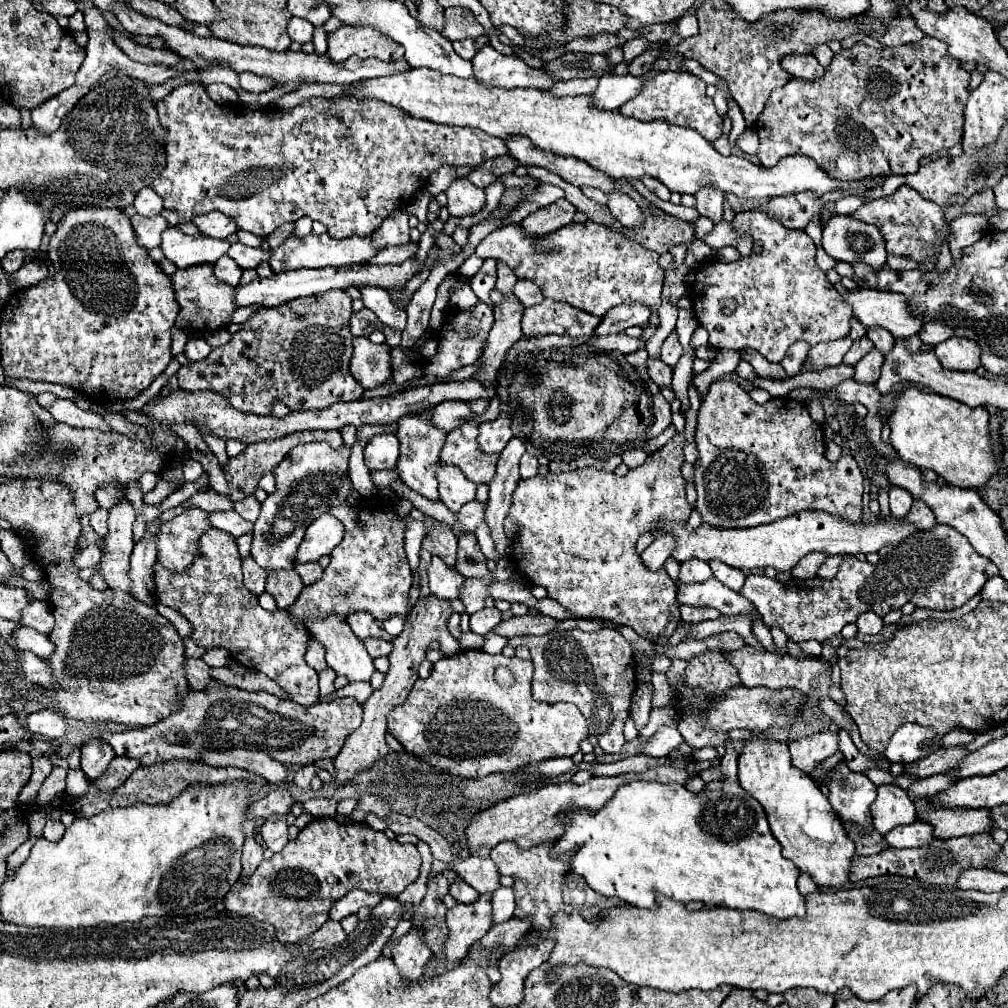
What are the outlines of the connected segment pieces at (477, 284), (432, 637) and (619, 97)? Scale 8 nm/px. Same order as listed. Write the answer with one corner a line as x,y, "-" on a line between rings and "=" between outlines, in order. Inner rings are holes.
485,259
485,261
483,261
483,267
481,267
481,269
471,277
471,281
469,281
473,293
475,293
483,303
487,303
487,305
491,305
491,307
495,307
493,301
491,301
491,297
489,297
491,289
495,287
495,277
497,277
497,261
495,261
495,259
=
429,597
429,603
417,601
417,605
411,609
411,613
405,621
407,623
405,631
393,639
393,651
389,655
391,667
387,671
383,687
373,691
371,697
363,703
363,723
361,723
361,727
355,729
347,737
341,753
335,757
335,769
337,769
335,771
337,773
335,785
337,785
337,789
351,783
351,779
359,771
371,769
375,761
379,761
381,757
385,757
389,753
389,745
385,741
387,713
389,713
389,709
393,709
395,705
401,705
407,699
413,683
417,681
417,667
425,659
425,651
427,651
429,643
439,641
441,649
445,649
447,657
453,657
453,653
459,653
459,641
455,637
451,637
451,633
447,629
449,615
451,615
451,609
449,609
449,601
445,601
445,599
431,599
=
603,75
599,79
597,89
591,93
591,103
595,109
607,109
615,111
619,109
625,101
635,97
643,85
641,77
633,75

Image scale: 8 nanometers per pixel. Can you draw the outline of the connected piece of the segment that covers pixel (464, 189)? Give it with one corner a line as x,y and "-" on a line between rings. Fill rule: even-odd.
467,177
455,179
449,185
449,189
445,191
445,195
447,195
449,215
453,215
453,217
475,215
485,205
485,193
483,193
483,189
475,187

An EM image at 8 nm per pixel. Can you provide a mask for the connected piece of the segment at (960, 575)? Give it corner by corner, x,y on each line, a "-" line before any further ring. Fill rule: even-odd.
935,525
933,529
919,531
893,547
893,551
877,565
845,555
833,579
813,577
781,583
767,575
749,575
741,595
757,607
767,627
783,629
791,641
801,643
815,639
825,643
839,635
847,623
855,623
863,611
873,611
883,617
893,609
901,609
905,603
937,611
959,609
983,589
989,577
997,573
997,565
975,553
971,543
959,535
957,529

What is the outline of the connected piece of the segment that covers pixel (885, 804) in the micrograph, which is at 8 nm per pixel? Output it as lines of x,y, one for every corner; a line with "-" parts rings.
879,785
877,799
871,805
873,825
875,829
885,835
897,825
911,825
917,821
915,805
909,795
897,785

